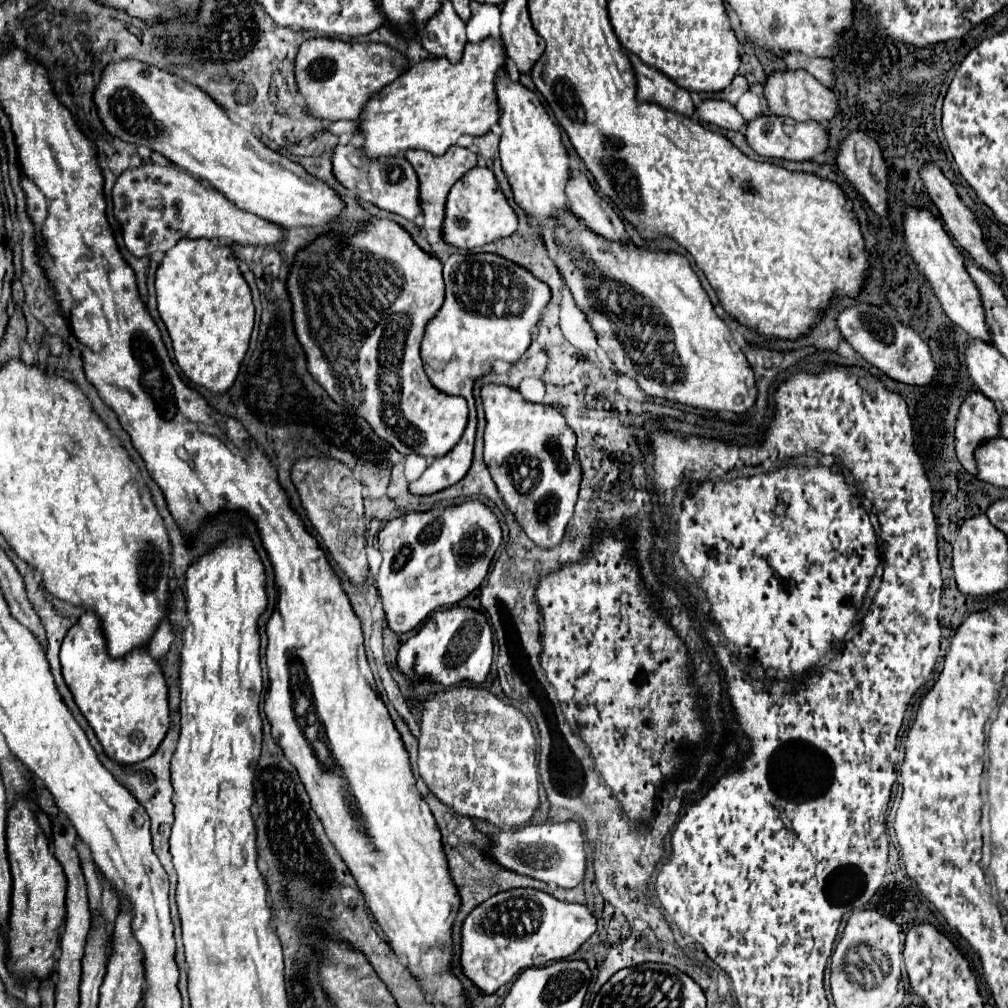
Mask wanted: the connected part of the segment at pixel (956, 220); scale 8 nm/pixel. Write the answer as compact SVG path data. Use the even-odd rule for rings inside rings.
M927 164L927 166L923 166L923 170L921 170L921 178L923 178L925 188L927 188L927 192L929 192L931 200L933 200L933 204L937 206L937 210L939 210L939 214L941 214L941 220L943 220L945 228L949 230L949 234L959 242L959 246L961 246L961 248L973 258L973 262L975 262L979 268L983 268L983 270L987 270L987 272L991 272L991 274L1001 276L1001 270L999 270L999 264L997 264L995 256L993 256L993 254L987 250L987 246L983 244L981 226L975 222L973 212L971 212L971 210L961 202L961 198L957 196L953 184L943 176L943 172L941 172L935 164Z

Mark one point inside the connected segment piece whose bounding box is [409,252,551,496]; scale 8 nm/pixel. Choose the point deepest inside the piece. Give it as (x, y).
(490, 305)

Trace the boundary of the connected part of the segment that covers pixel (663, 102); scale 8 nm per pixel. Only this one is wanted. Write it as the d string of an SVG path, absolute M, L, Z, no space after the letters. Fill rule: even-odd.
M629 54L629 58L635 68L635 76L637 76L639 102L643 102L643 100L655 102L667 110L675 110L675 112L685 114L689 118L695 116L695 102L687 90L673 84L659 70L643 64L639 58L635 58L635 54Z

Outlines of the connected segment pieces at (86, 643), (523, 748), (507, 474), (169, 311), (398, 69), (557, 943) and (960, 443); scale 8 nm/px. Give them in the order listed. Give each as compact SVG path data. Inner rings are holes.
M85 612L61 644L61 668L79 710L95 730L109 758L121 764L137 764L157 750L171 720L167 682L159 662L149 656L147 646L135 648L127 656L111 658L99 616Z
M453 686L431 694L423 708L419 738L419 774L431 792L457 814L481 818L501 830L519 830L531 822L539 806L539 774L535 732L521 710L477 686Z
M485 384L481 388L481 400L487 418L485 464L499 494L525 534L537 546L557 546L573 516L581 482L581 466L575 454L575 432L555 408L527 402L509 386Z
M185 236L161 260L155 290L159 316L167 326L175 360L183 374L213 394L227 392L249 348L255 322L251 290L237 268L231 248L219 240L191 240Z
M311 38L299 48L295 78L299 94L309 114L319 120L357 120L367 100L383 86L397 80L409 68L409 60L399 50L379 42L343 42L335 38Z
M507 890L473 908L461 926L461 972L481 994L495 994L527 968L569 958L597 930L597 920L583 904L561 902L541 890Z
M971 392L959 410L955 426L955 452L971 476L977 476L975 450L987 440L999 436L999 414L995 410L995 404L981 392Z

